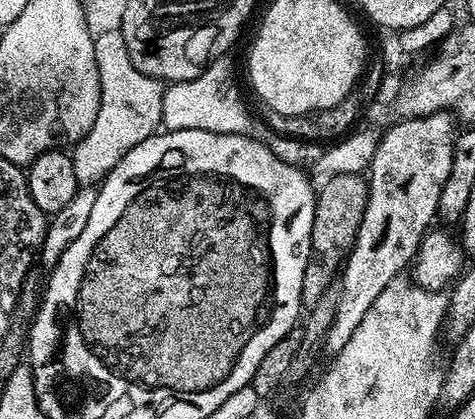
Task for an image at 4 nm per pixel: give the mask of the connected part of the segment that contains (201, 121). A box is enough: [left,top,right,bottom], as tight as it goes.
[162,55,254,135]

